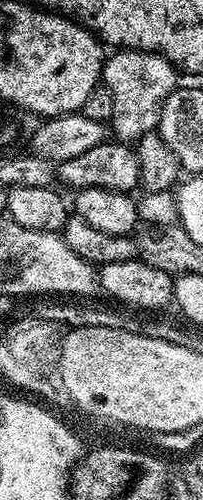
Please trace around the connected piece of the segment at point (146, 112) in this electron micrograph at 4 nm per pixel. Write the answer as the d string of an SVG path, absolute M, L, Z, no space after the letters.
M123 49L105 58L101 84L112 91L112 119L108 122L113 136L123 143L137 143L145 133L157 130L162 104L168 94L179 88L179 70L158 53L145 53L139 49Z

